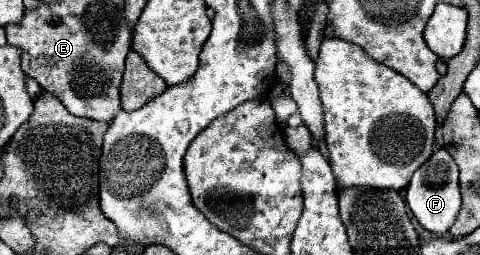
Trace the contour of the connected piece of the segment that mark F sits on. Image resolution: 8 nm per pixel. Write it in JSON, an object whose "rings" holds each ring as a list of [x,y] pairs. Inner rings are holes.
{"rings":[[[447,149],[435,151],[413,175],[407,187],[407,205],[411,207],[417,221],[431,233],[445,235],[453,221],[457,219],[461,207],[461,193],[459,193],[459,167],[455,159],[447,153]]]}

